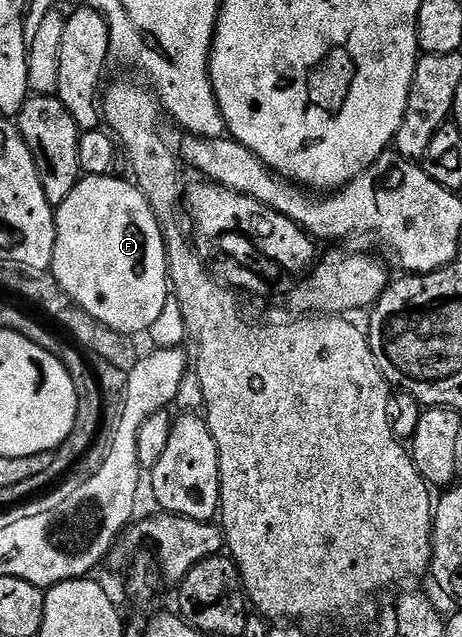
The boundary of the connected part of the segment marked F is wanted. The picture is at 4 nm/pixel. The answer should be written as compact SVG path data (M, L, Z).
M116 174L85 175L71 189L67 201L55 209L57 236L51 274L84 311L95 321L130 337L148 332L171 294L169 262L165 256L165 238L161 223L151 209L149 199L128 178L116 179Z

